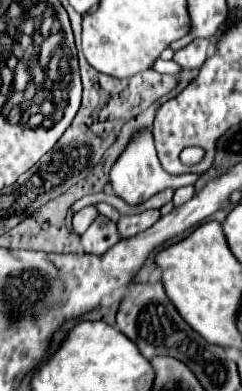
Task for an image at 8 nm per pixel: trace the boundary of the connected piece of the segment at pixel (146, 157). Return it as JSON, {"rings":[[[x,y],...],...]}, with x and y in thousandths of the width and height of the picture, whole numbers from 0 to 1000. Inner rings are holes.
{"rings":[[[583,335],[558,345],[558,355],[525,371],[525,381],[500,391],[500,402],[483,407],[483,417],[459,432],[459,478],[467,494],[508,509],[533,524],[583,524],[591,514],[607,514],[616,504],[649,499],[657,488],[707,478],[707,483],[740,483],[756,473],[798,473],[814,463],[814,448],[748,448],[748,453],[707,453],[657,417],[649,407],[649,386],[632,371],[632,345],[624,335]]]}

